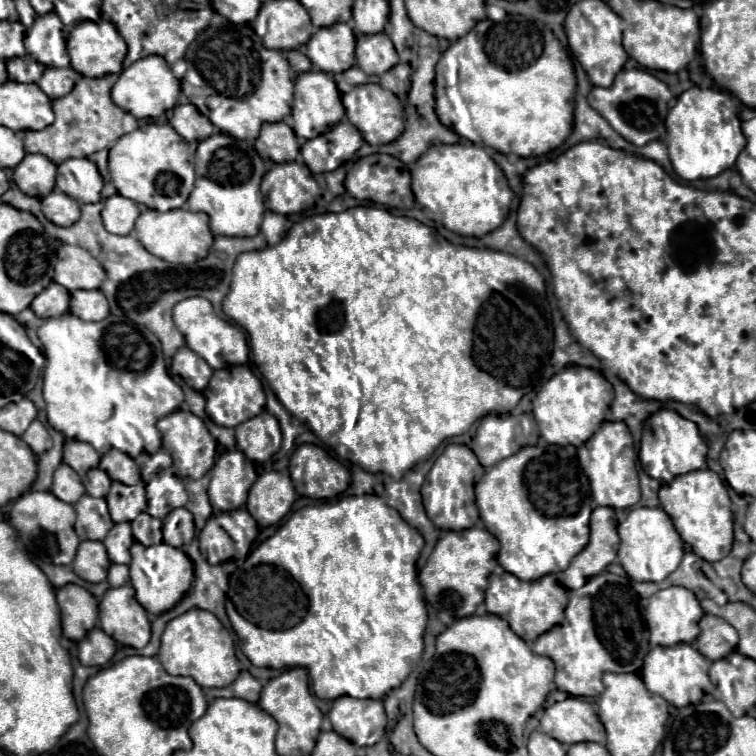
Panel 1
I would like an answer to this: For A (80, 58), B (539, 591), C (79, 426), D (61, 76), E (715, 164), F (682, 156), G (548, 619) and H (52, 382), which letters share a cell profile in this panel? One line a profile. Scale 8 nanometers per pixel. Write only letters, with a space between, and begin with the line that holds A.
A
B G
C H
D
E F

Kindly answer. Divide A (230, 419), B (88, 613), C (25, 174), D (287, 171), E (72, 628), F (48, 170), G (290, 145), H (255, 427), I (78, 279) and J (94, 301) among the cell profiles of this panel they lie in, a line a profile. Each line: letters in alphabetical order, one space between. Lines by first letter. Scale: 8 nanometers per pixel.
A
B E
C F
D
G
H
I
J

